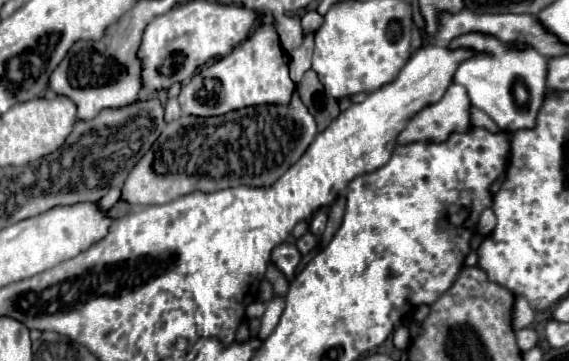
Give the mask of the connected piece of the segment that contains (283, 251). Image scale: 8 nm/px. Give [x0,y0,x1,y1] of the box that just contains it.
[271,244,301,280]

